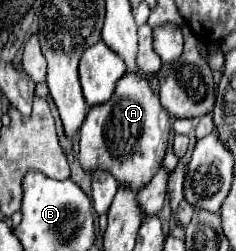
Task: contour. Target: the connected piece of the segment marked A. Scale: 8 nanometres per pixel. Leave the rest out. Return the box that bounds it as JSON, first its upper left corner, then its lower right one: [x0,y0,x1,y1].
[78,73,170,189]

